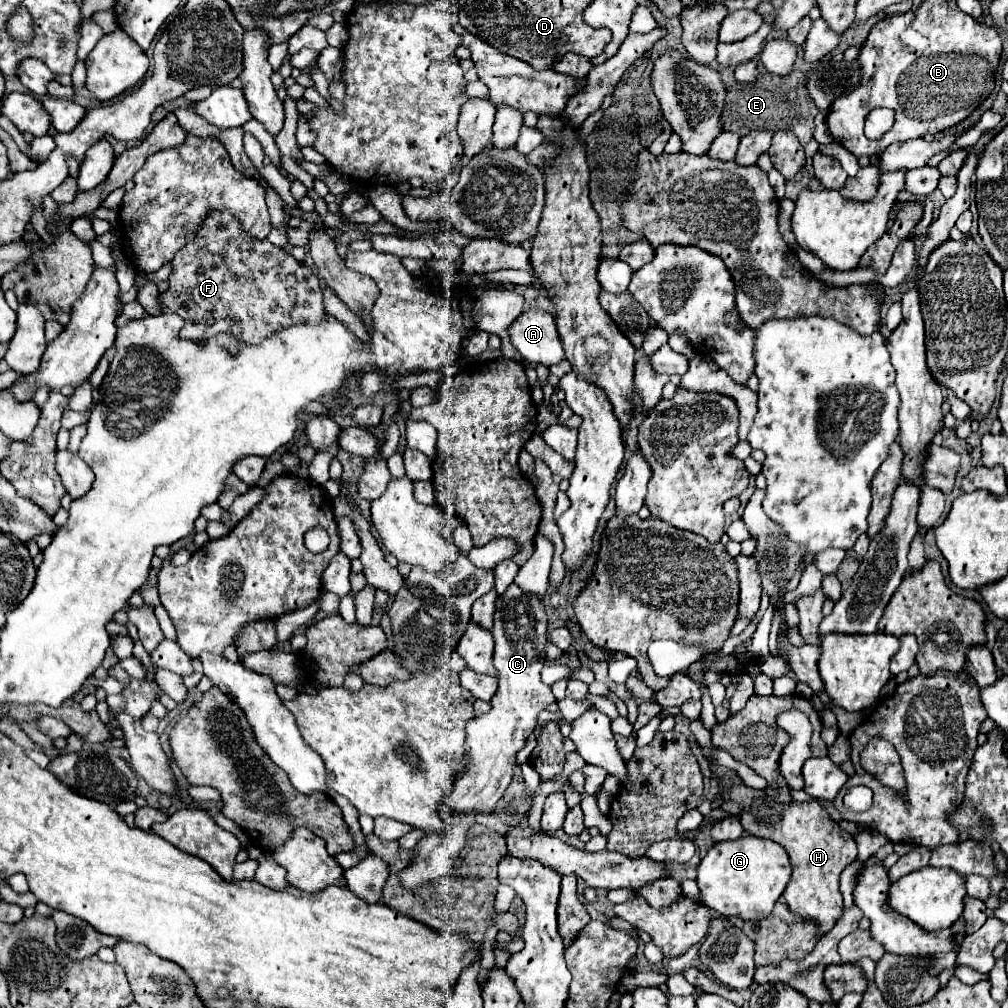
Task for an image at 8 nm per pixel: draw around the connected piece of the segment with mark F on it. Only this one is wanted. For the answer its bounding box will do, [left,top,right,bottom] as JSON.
[161,212,325,342]

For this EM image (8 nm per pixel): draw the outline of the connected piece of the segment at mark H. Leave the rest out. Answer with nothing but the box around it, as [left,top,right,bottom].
[725,784,857,934]

